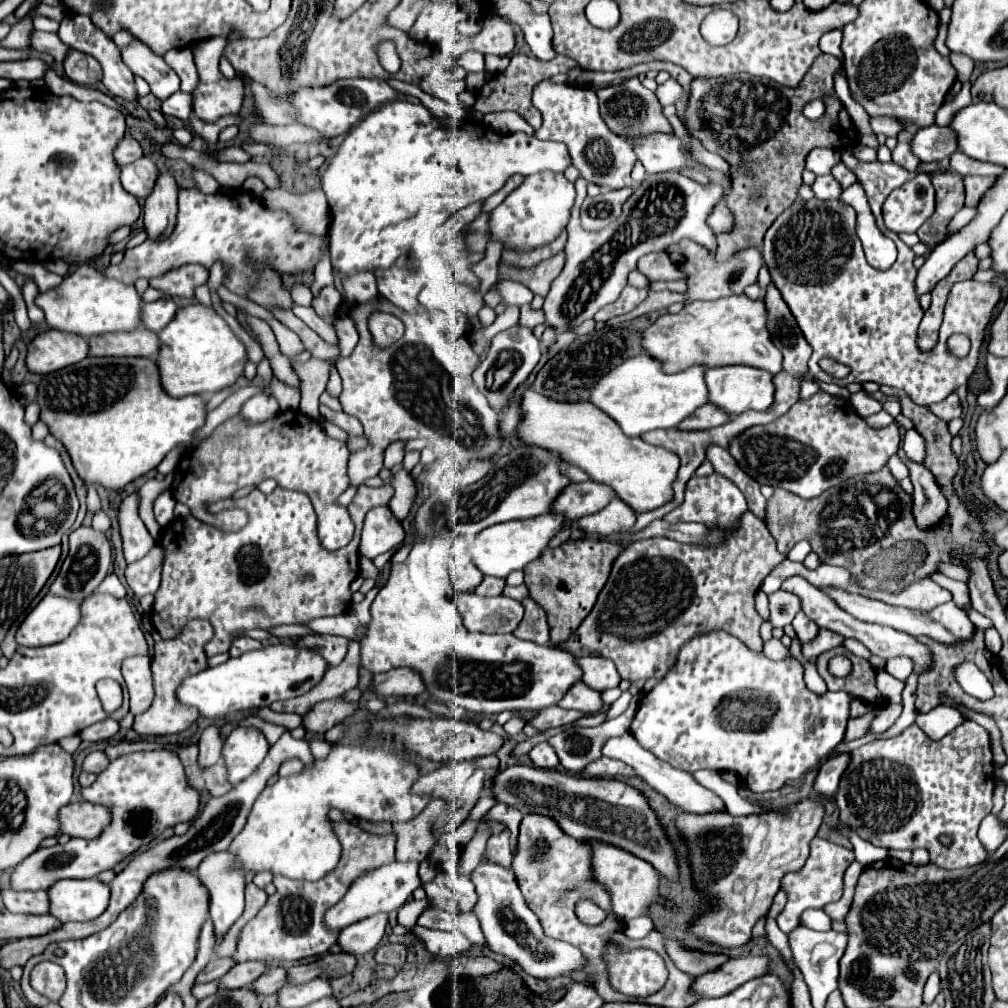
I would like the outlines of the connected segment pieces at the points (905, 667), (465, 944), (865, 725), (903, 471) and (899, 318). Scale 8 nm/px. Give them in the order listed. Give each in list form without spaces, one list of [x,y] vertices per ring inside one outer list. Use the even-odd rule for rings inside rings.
[[[891,658],[887,660],[887,672],[899,680],[905,680],[905,674],[909,674],[909,670],[913,670],[911,666],[911,658]]]
[[[415,925],[415,930],[427,944],[427,950],[437,956],[461,956],[471,948],[471,942],[461,932],[441,932],[441,930],[427,930]]]
[[[873,710],[867,712],[863,718],[849,718],[849,726],[847,726],[847,732],[845,732],[843,742],[851,742],[851,740],[855,740],[855,738],[865,736],[865,734],[869,732],[869,728],[871,728],[871,720],[873,720],[873,718],[875,718]]]
[[[893,456],[893,458],[887,462],[887,466],[889,466],[891,474],[893,474],[897,480],[901,480],[901,478],[909,476],[909,472],[907,472],[907,466],[905,466],[905,464],[899,460],[899,456]]]
[[[851,146],[841,150],[841,160],[857,174],[857,180],[863,184],[879,230],[897,244],[897,262],[887,272],[881,272],[865,260],[861,240],[855,232],[857,214],[851,206],[835,206],[833,210],[827,210],[835,212],[835,220],[825,220],[825,216],[823,220],[815,220],[815,206],[789,206],[777,216],[765,234],[765,264],[771,272],[771,280],[793,312],[803,336],[813,346],[809,374],[815,380],[839,386],[847,386],[851,382],[887,384],[907,392],[915,404],[931,406],[969,382],[979,360],[985,330],[991,322],[993,308],[999,302],[1001,292],[989,282],[957,282],[951,288],[945,304],[935,350],[921,352],[915,344],[919,318],[923,314],[915,292],[915,252],[903,244],[896,233],[889,232],[881,218],[881,206],[891,190],[915,178],[919,172],[907,172],[895,162],[861,162],[853,156]],[[953,334],[967,334],[971,340],[971,350],[963,360],[953,356],[947,348],[947,340]],[[821,358],[831,358],[849,366],[851,374],[843,380],[831,378],[819,368]]]

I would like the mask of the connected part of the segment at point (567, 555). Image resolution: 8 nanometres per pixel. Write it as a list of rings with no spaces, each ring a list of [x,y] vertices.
[[[567,540],[559,548],[549,548],[543,552],[543,556],[535,562],[531,562],[525,568],[525,586],[529,588],[529,596],[547,612],[549,628],[551,628],[551,644],[561,644],[573,634],[579,624],[585,620],[585,616],[591,612],[599,592],[603,590],[609,572],[611,572],[611,562],[625,550],[625,546],[615,544],[615,542],[605,542],[605,540]]]

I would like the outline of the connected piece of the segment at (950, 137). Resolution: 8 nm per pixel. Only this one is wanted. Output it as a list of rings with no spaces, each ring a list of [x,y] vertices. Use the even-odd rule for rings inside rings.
[[[937,124],[921,128],[915,134],[911,148],[921,162],[939,162],[943,158],[949,158],[957,150],[955,130],[951,130],[949,126],[937,126]]]

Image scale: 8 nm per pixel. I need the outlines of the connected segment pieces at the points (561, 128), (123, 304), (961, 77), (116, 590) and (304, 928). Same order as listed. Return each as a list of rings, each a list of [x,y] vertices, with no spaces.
[[[551,78],[541,80],[533,90],[533,106],[543,114],[543,126],[535,132],[539,140],[557,140],[567,144],[573,166],[587,182],[593,182],[605,190],[619,190],[631,186],[631,170],[635,164],[635,152],[627,140],[611,134],[599,116],[597,96],[589,88],[573,84],[555,84]]]
[[[83,262],[77,266],[77,270],[69,276],[65,276],[63,284],[39,294],[35,298],[35,304],[45,312],[45,322],[49,328],[57,328],[63,332],[81,334],[83,338],[105,334],[105,332],[123,332],[123,330],[135,330],[141,322],[141,310],[143,310],[143,298],[137,292],[135,284],[115,282],[113,278],[107,278],[101,270],[95,268],[93,262]]]
[[[951,52],[949,60],[951,60],[951,64],[957,70],[957,80],[959,82],[969,82],[971,72],[973,72],[973,60],[967,58],[967,56],[963,56],[963,54],[955,54],[955,52]]]
[[[107,574],[107,578],[99,584],[97,590],[105,592],[105,594],[111,594],[111,596],[117,596],[117,598],[125,598],[125,594],[127,594],[127,590],[121,584],[121,580],[117,578],[117,574]]]
[[[341,822],[333,824],[339,842],[343,846],[343,856],[335,870],[331,870],[325,878],[319,882],[301,882],[301,880],[289,880],[283,876],[275,876],[273,884],[277,886],[277,892],[269,896],[267,904],[261,908],[261,912],[243,928],[241,940],[237,946],[237,952],[233,958],[237,962],[245,960],[301,960],[311,956],[327,954],[333,944],[337,944],[339,930],[331,930],[325,926],[323,918],[325,912],[335,906],[351,886],[351,882],[375,866],[387,864],[395,858],[395,836],[375,836],[353,822]]]

